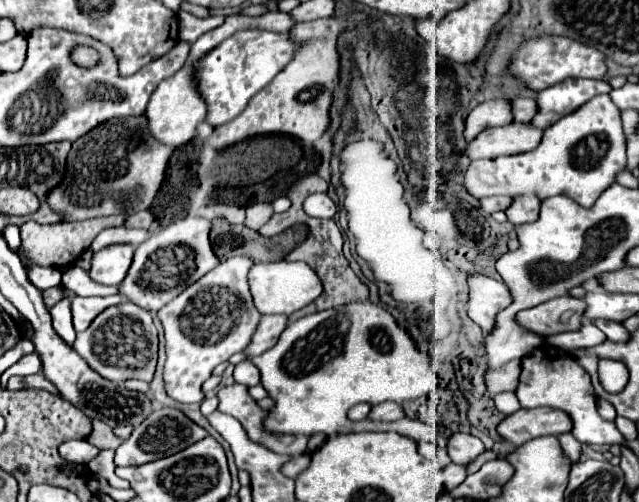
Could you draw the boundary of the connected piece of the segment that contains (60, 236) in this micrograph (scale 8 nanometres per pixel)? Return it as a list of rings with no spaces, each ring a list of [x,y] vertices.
[[[137,212],[137,214],[121,214],[121,216],[107,216],[107,218],[91,218],[91,220],[81,220],[81,222],[63,222],[63,224],[37,224],[37,222],[27,222],[21,226],[21,252],[35,264],[39,266],[69,266],[77,262],[77,258],[91,246],[95,236],[113,226],[125,226],[125,228],[149,228],[153,224],[153,214],[151,212]]]

